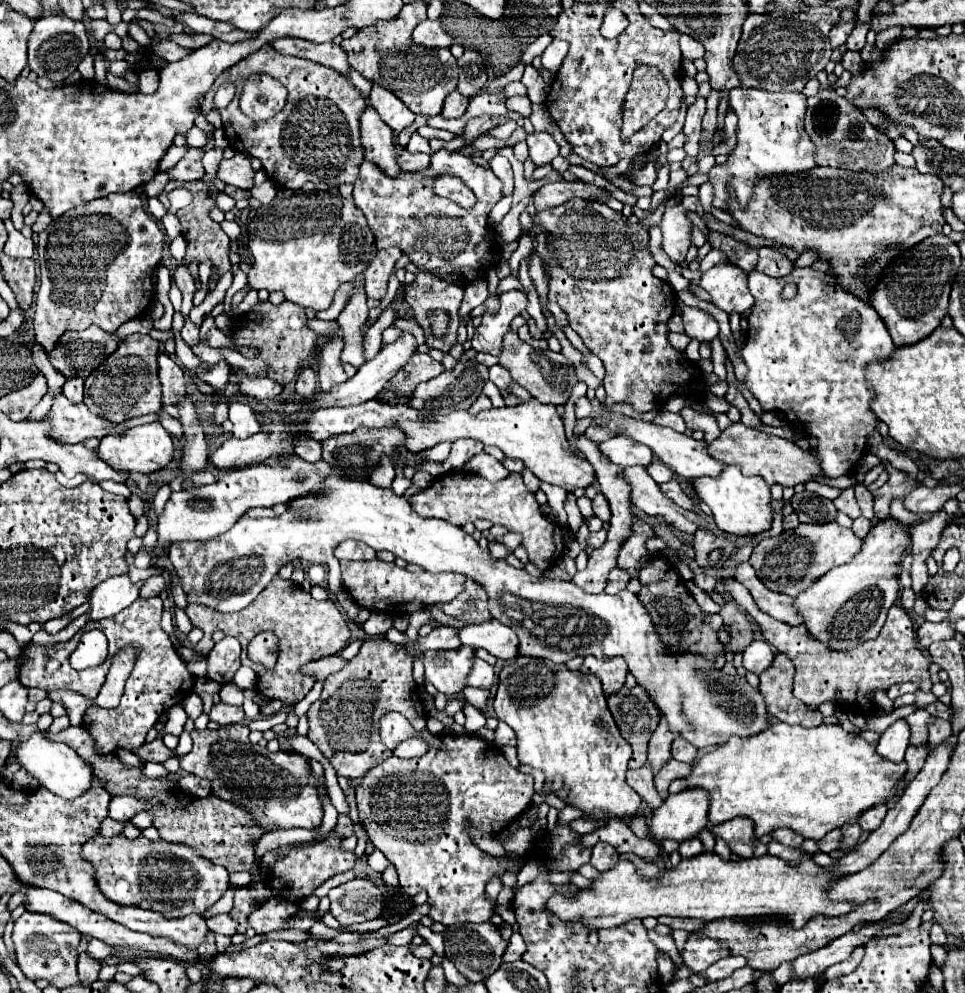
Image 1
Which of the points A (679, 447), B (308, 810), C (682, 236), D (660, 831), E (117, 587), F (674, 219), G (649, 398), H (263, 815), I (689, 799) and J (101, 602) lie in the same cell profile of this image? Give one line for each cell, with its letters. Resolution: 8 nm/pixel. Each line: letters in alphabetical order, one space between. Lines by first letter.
A
B H
C F
D I
E J
G

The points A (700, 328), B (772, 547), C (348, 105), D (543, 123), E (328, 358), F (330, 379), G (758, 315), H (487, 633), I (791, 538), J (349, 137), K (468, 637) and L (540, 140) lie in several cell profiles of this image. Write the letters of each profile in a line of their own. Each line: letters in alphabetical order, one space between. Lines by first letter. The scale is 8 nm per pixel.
A
B I
C J
D
E F
G
H K
L

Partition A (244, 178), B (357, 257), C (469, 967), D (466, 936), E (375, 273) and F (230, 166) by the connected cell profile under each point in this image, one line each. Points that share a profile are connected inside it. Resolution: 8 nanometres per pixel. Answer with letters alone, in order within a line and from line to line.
A F
B
C D
E

